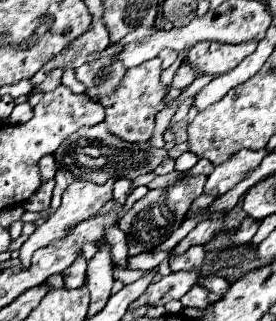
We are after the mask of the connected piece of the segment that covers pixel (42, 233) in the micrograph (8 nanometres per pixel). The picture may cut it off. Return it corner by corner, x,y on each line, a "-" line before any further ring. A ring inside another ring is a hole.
110,177
104,185
98,185
94,181
74,181
72,185
68,185
68,189
62,195
62,205
58,207
58,211
44,225
36,227
36,231
30,235
30,239
20,247
20,261
22,261
22,265
28,267
34,251
46,247
50,241
54,241
58,237
64,237
70,229
74,229
74,225
78,225
80,221
88,219
90,215
96,215
112,199
114,183
116,183
116,177

